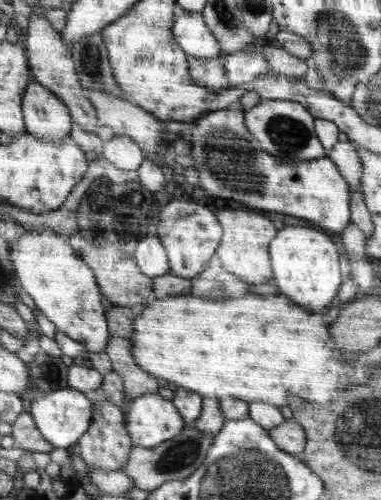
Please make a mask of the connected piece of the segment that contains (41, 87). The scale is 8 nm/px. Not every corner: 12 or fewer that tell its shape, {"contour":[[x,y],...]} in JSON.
{"contour":[[40,80],[30,82],[28,133],[60,142],[71,135],[70,106]]}

